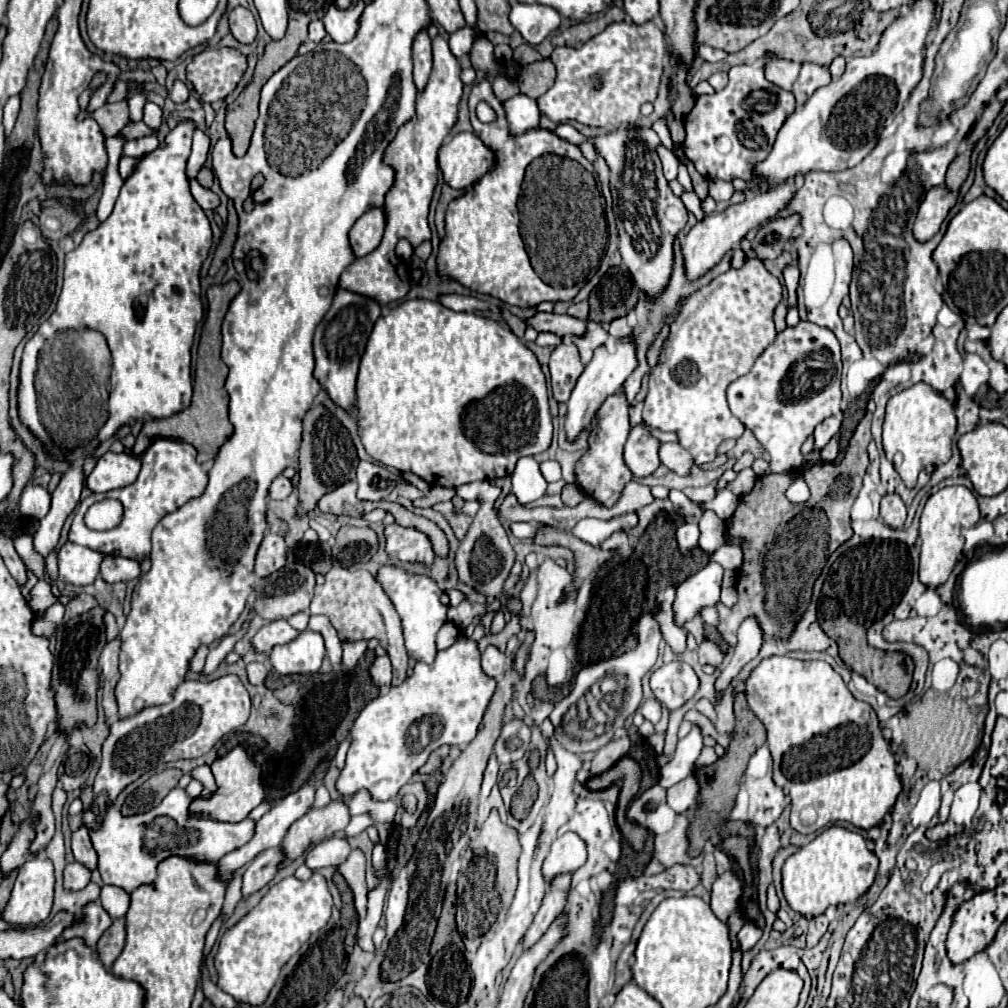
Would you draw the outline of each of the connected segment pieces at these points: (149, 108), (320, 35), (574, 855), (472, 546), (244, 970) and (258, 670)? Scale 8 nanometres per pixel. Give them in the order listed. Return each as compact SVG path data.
M147 102L145 104L145 114L143 114L143 122L153 130L157 132L159 126L161 126L161 108L153 102Z
M313 20L311 24L309 24L309 40L313 40L313 42L321 42L323 38L325 38L325 28L323 28L323 22L321 20Z
M567 832L553 840L551 852L543 862L543 878L545 882L551 882L559 874L571 874L577 868L581 868L585 860L587 860L585 842L577 834Z
M489 480L469 482L457 488L457 496L463 496L463 500L477 500L481 504L479 512L475 514L465 538L459 542L459 548L455 552L455 568L459 574L459 582L467 584L475 592L483 596L499 598L505 586L505 580L509 578L509 572L515 564L515 550L509 542L507 530L495 510L495 500L501 494L501 488L493 486Z
M313 872L313 876L309 880L297 880L295 876L283 878L281 882L277 882L275 886L271 886L267 890L267 894L261 898L261 902L249 910L235 926L231 926L219 940L219 950L215 954L215 970L219 974L219 982L217 986L231 994L237 1002L247 1002L251 1006L261 1006L271 988L275 986L281 968L289 962L289 958L317 932L321 930L331 918L331 894L327 888L325 878L319 872Z
M251 662L247 664L247 674L251 684L263 684L267 678L267 668L261 662Z

